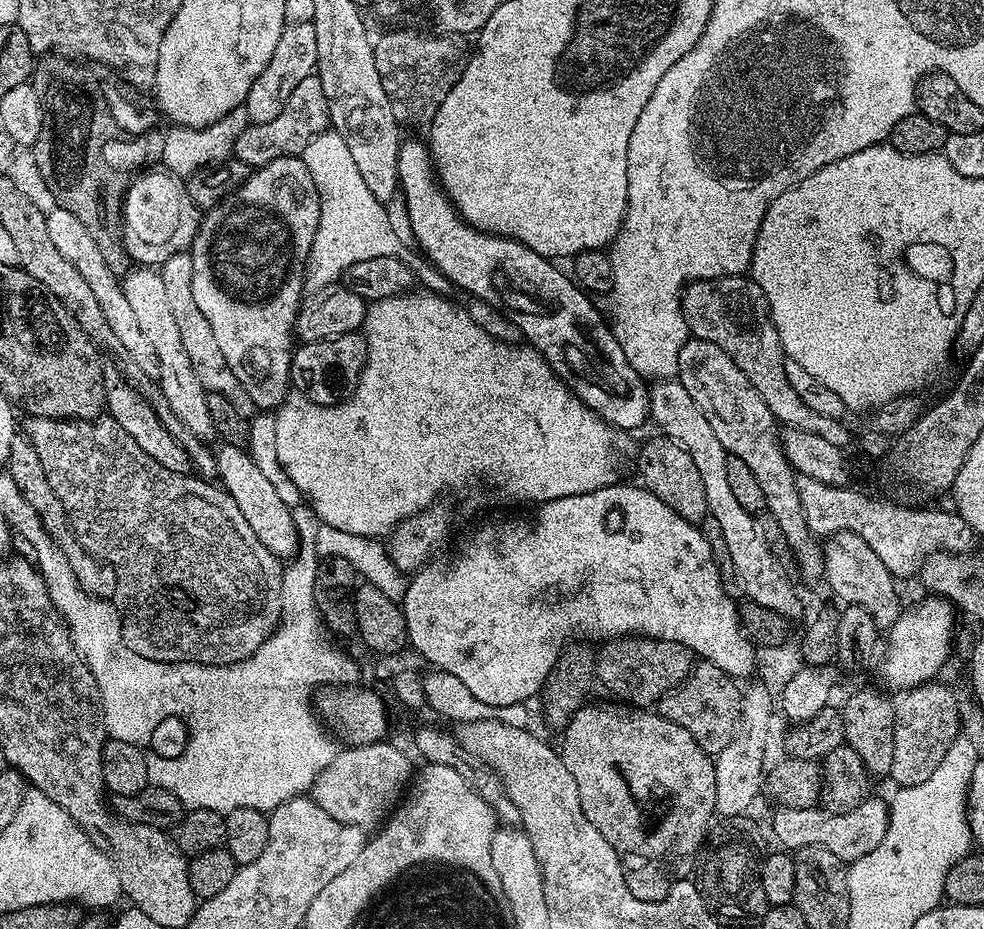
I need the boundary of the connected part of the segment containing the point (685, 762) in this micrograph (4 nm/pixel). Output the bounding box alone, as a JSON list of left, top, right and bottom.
[558,706,716,902]

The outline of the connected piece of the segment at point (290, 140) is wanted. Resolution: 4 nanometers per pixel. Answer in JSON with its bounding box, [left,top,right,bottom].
[235,74,329,170]

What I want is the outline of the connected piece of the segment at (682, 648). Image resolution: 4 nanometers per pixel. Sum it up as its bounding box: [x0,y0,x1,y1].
[595,638,694,706]

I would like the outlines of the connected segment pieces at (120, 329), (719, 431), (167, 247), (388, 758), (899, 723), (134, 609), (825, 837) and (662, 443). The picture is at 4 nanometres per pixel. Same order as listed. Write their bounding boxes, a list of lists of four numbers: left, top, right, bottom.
[[46,206,158,378],[675,338,824,581],[122,170,202,266],[310,743,414,830],[890,682,961,788],[22,414,283,664],[772,798,889,862],[634,434,708,525]]

